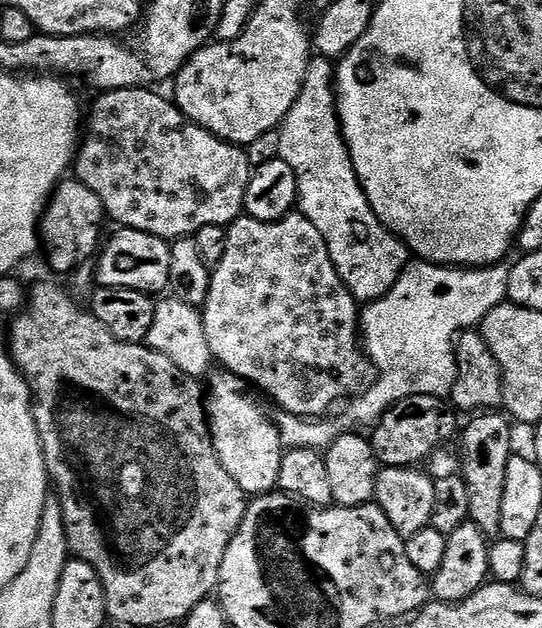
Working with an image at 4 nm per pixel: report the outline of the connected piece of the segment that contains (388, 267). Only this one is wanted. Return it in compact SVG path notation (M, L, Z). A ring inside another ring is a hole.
M320 56L320 65L312 71L312 77L306 75L308 89L302 87L300 98L290 107L286 119L281 123L279 160L290 163L294 175L298 179L298 209L304 214L318 231L322 231L322 239L326 239L326 247L330 251L330 259L334 259L334 267L338 275L342 275L342 283L354 294L357 302L371 303L385 297L398 283L402 271L410 264L410 250L396 234L391 233L374 215L370 203L360 186L358 175L354 171L354 163L350 159L348 145L340 131L340 119L336 107L336 87L328 89L328 69L333 66L329 58Z

